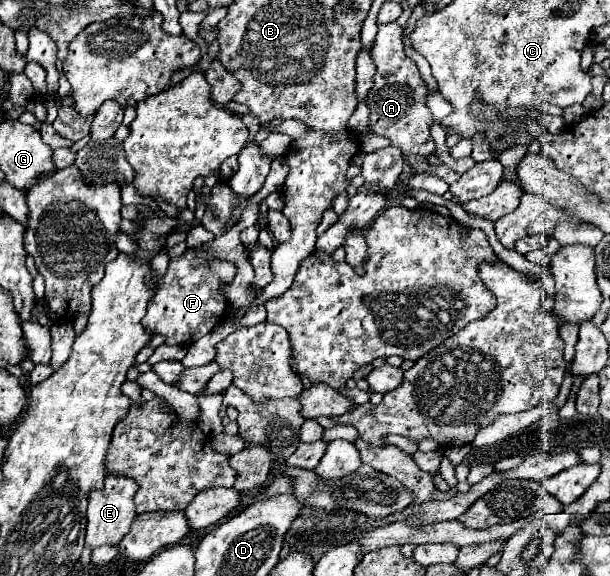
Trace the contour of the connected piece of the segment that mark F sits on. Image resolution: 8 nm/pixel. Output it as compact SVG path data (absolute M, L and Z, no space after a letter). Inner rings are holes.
M187 248L183 256L169 264L167 274L159 282L159 290L149 302L147 314L143 318L143 328L151 330L165 338L169 346L189 346L203 338L209 330L215 328L219 320L223 320L227 312L227 298L219 290L221 282L231 282L235 276L235 266L229 262L213 260L211 268L207 268L207 258L203 252Z

